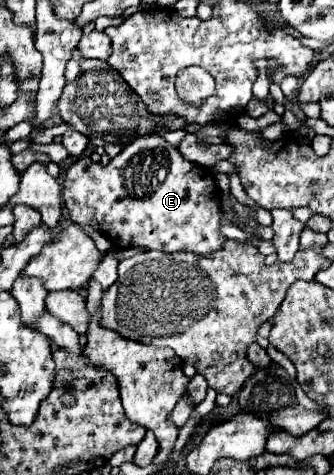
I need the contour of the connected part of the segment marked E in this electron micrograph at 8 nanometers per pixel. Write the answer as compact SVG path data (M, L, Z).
M160 135L134 139L106 167L92 163L90 157L76 159L64 177L64 203L75 224L92 225L116 249L120 245L122 249L142 247L144 251L166 253L190 251L202 257L212 257L226 243L226 237L220 231L224 213L220 205L220 193L214 183L214 171L186 161L180 151Z

